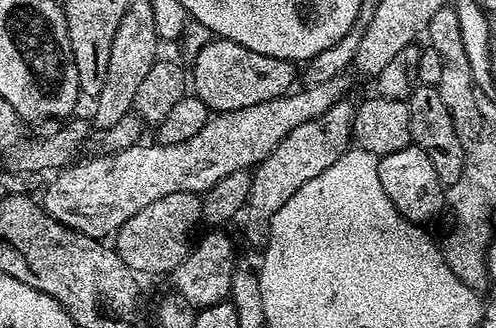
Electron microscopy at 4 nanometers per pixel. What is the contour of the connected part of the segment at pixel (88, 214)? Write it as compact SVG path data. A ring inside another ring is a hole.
M342 73L331 81L308 84L306 91L263 101L263 105L214 114L200 133L182 143L167 145L153 141L150 147L136 145L122 151L110 150L109 155L74 162L52 176L54 179L39 202L55 221L92 239L108 240L108 235L116 236L118 228L139 213L139 209L151 205L151 201L159 201L167 193L204 193L229 173L256 168L291 129L315 121L331 105L342 102L348 96L345 94L349 91L349 77Z

